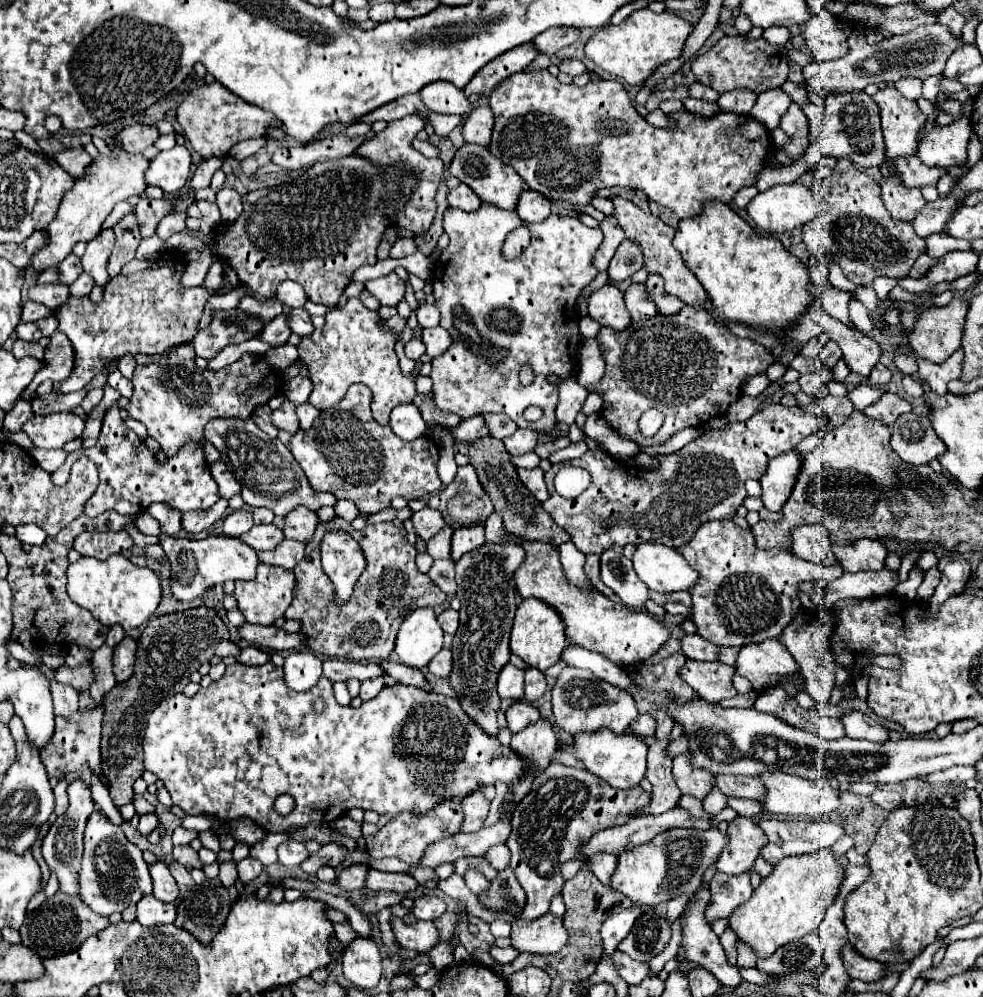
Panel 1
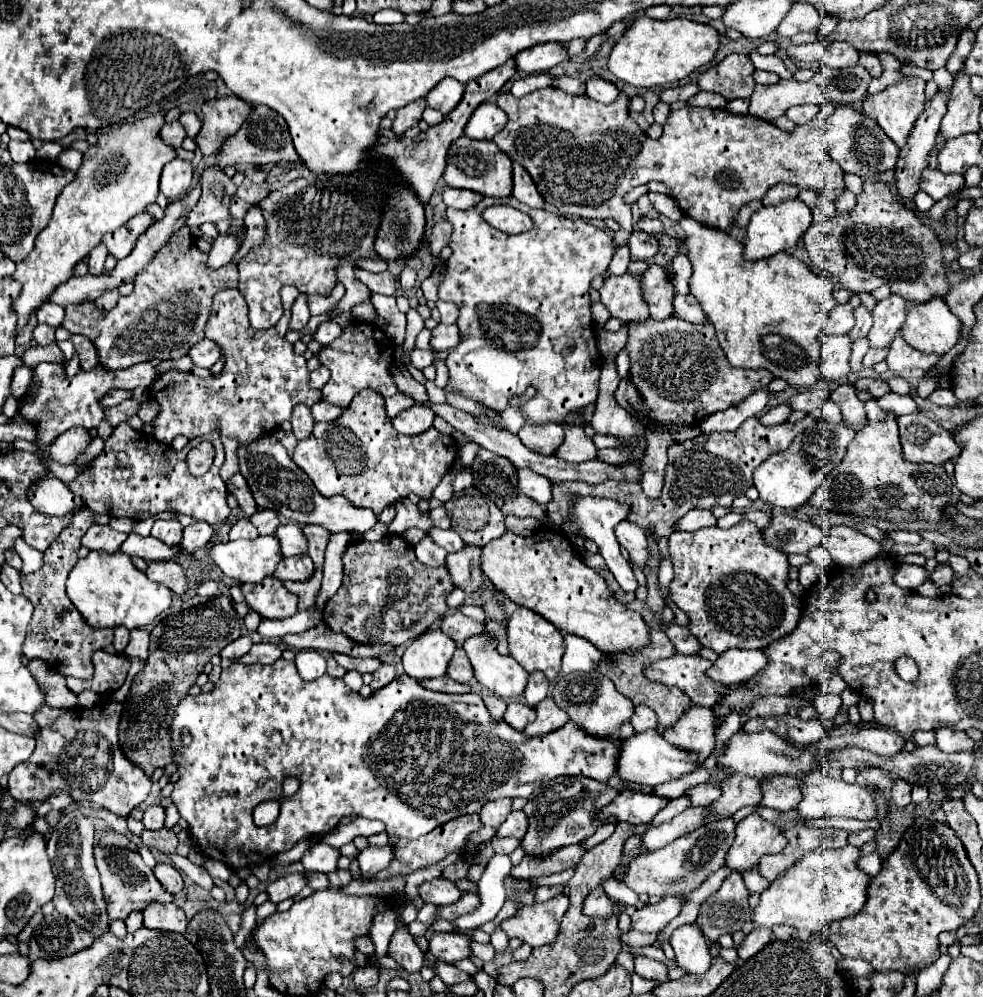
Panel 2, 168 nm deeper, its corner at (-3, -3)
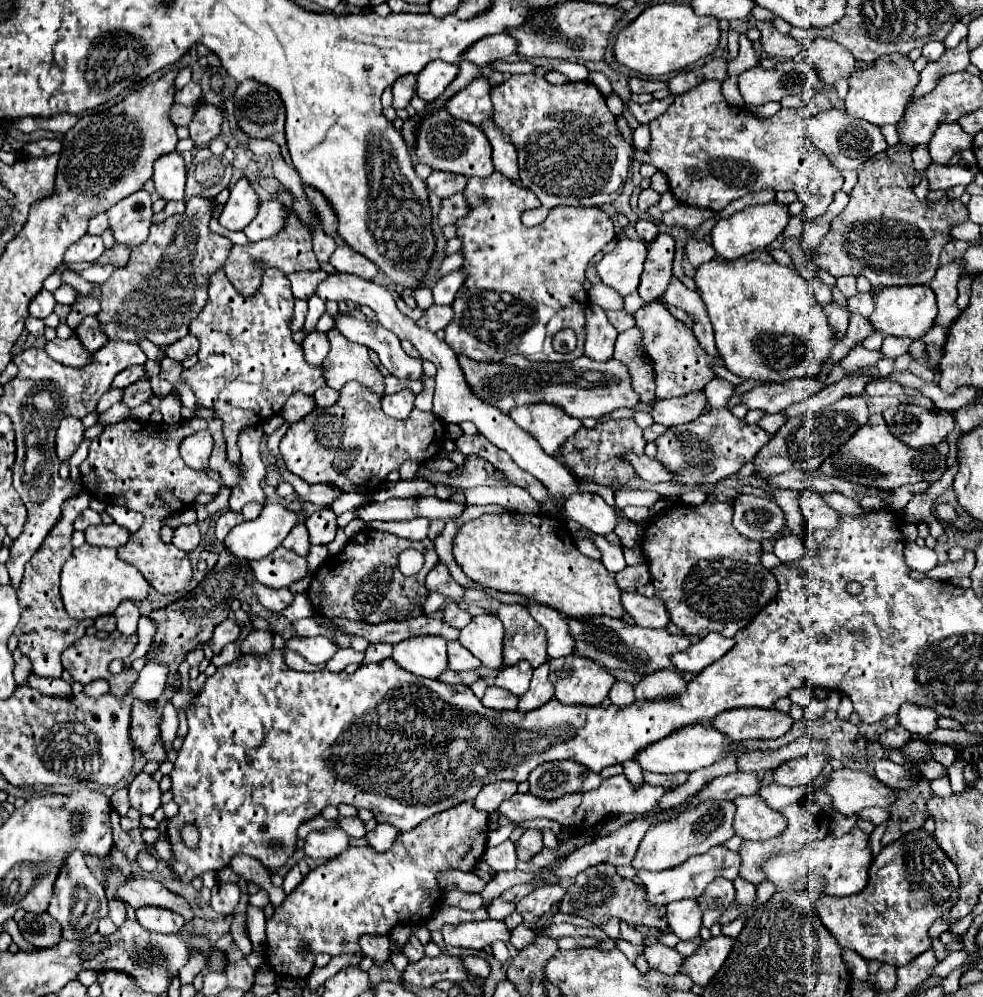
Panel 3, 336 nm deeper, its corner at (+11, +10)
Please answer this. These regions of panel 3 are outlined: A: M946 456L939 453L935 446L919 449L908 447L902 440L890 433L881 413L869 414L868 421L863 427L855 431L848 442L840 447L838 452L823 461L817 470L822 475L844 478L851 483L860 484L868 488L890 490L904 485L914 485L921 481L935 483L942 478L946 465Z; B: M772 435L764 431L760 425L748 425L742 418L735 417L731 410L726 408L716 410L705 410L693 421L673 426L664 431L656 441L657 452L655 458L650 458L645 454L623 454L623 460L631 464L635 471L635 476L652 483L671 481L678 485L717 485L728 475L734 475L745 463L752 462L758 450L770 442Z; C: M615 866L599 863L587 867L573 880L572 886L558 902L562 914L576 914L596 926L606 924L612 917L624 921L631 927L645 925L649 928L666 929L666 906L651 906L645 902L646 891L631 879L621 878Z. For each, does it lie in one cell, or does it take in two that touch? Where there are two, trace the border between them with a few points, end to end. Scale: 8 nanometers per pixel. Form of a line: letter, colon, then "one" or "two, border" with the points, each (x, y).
A: one
B: two, border (654, 458), (672, 475), (671, 480)
C: one

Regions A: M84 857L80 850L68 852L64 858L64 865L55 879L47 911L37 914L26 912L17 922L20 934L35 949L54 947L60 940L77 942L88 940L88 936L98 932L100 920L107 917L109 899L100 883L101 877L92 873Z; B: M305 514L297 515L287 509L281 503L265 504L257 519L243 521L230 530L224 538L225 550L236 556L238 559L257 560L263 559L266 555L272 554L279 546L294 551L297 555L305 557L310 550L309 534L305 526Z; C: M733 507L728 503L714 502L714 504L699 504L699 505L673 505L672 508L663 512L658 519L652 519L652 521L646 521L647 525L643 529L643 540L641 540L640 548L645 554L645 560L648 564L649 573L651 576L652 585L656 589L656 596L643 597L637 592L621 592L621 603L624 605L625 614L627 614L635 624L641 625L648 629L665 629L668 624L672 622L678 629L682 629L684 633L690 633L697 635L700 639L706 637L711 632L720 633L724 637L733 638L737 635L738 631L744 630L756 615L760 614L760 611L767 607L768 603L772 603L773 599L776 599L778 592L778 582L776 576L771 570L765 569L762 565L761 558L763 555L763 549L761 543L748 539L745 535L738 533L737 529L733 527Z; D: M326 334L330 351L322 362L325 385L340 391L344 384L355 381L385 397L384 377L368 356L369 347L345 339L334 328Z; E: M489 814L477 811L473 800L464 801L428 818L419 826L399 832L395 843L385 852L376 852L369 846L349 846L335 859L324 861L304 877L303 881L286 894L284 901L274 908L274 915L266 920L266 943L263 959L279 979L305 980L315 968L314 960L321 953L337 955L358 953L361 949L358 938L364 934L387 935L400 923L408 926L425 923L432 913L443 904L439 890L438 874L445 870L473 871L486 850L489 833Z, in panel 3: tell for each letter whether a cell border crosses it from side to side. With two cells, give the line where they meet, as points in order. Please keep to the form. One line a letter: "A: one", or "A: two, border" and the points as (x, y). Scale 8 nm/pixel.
A: two, border (47, 911), (60, 925), (63, 939)
B: two, border (303, 521), (300, 520), (287, 533), (281, 542), (282, 545)
C: two, border (654, 596), (657, 596), (662, 601), (671, 621)
D: one
E: one

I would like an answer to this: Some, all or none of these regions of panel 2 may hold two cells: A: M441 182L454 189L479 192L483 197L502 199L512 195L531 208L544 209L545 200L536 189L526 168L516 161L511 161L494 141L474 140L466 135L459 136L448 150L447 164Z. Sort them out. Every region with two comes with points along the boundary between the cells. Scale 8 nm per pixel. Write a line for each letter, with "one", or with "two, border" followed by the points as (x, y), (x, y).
A: two, border (512, 161), (511, 178), (512, 194)

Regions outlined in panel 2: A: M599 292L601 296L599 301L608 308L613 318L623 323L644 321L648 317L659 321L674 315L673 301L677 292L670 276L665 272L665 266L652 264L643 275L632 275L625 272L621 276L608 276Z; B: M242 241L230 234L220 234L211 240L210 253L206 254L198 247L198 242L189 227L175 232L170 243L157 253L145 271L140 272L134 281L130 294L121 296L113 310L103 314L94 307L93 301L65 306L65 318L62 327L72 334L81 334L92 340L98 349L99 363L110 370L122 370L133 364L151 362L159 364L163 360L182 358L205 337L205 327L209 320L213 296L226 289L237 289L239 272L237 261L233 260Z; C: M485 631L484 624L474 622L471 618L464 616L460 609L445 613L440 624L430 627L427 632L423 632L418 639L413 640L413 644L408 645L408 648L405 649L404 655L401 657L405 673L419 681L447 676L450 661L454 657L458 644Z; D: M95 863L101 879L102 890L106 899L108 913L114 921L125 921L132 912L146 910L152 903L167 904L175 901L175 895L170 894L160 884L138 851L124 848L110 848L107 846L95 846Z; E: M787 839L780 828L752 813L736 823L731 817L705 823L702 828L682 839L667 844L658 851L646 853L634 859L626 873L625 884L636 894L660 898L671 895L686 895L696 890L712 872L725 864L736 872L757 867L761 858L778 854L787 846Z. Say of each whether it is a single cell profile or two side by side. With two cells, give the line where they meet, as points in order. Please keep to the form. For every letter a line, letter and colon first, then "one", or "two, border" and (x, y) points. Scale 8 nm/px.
A: two, border (641, 275), (641, 290), (650, 316)
B: two, border (209, 254), (206, 261), (209, 267), (220, 267), (232, 260)
C: two, border (438, 625), (448, 635), (458, 643)
D: one
E: two, border (737, 823), (734, 828), (735, 836), (733, 842), (724, 856), (726, 863)

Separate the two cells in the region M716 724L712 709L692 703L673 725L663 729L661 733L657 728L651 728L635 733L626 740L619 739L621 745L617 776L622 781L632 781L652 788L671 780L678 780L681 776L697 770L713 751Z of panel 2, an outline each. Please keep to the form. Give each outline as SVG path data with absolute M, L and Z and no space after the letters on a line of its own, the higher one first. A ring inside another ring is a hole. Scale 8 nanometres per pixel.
M692 703L661 735L670 744L698 752L703 762L714 749L716 724L712 709Z
M657 728L635 733L626 740L619 739L619 742L621 745L619 745L617 776L622 781L632 781L654 788L659 784L678 780L681 776L697 770L702 765L698 752L670 744Z

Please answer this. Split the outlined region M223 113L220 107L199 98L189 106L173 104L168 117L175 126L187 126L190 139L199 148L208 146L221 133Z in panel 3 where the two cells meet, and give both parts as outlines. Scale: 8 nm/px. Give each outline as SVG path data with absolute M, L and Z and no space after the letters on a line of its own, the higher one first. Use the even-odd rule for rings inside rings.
M199 98L195 101L195 104L189 106L173 104L171 111L168 112L171 123L175 126L188 126L188 123L191 123L192 116L195 114L197 104L203 103L203 101L203 98Z
M203 101L196 106L187 129L195 147L208 146L221 133L223 111L216 105Z

